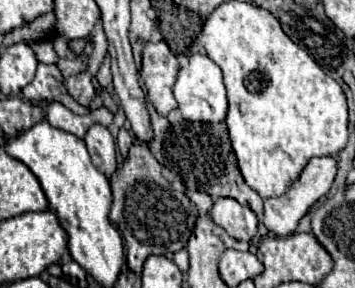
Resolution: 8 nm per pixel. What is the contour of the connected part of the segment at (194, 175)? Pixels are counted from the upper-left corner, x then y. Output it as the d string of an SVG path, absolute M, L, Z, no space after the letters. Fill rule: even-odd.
M182 121L180 125L170 125L164 135L164 167L180 177L180 181L190 191L208 193L212 199L232 197L240 205L250 207L258 217L262 217L262 197L250 189L240 175L236 155L232 151L226 123L198 123L198 121Z

